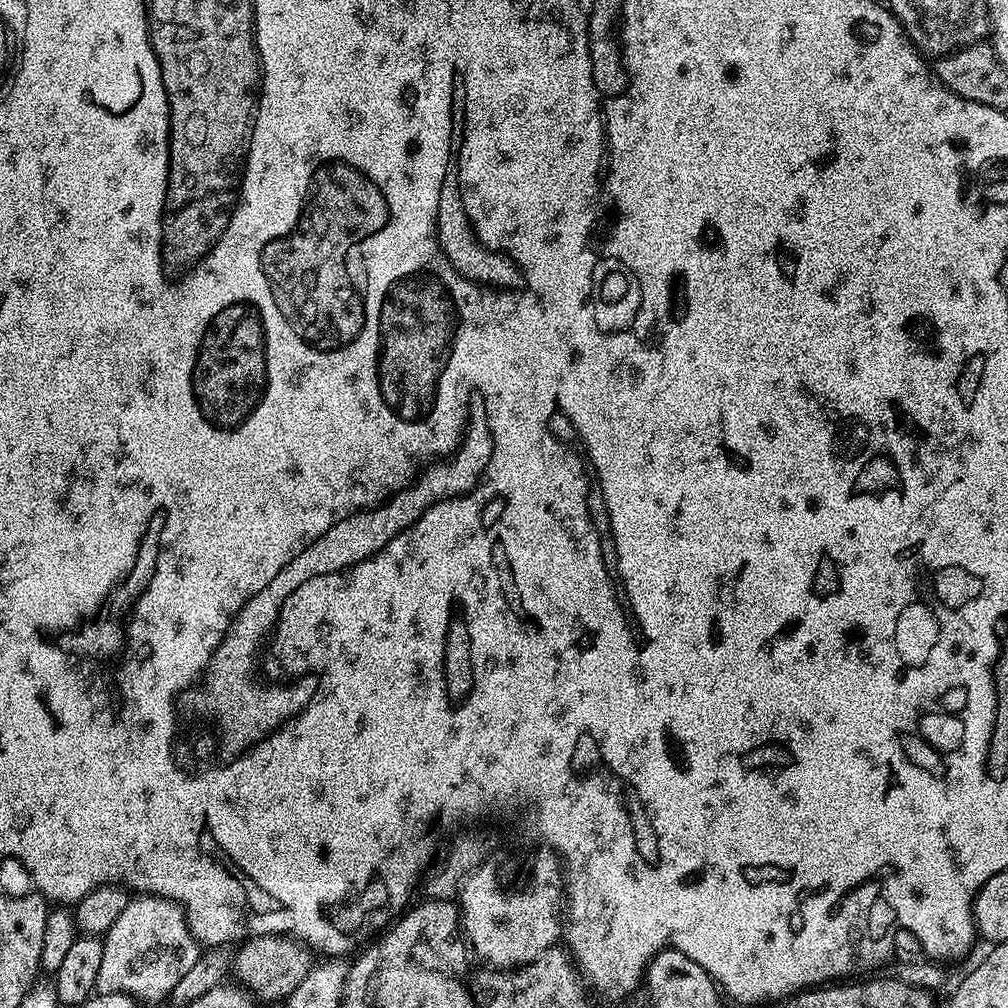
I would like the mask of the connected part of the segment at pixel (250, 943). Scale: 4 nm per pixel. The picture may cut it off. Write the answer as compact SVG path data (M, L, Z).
M250 936L236 950L232 956L231 975L235 983L247 988L257 1001L287 1000L290 994L294 994L298 982L302 982L314 967L314 956L308 945L292 936Z

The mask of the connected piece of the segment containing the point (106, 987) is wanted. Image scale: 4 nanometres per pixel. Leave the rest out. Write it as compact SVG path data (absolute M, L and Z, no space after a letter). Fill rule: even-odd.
M140 894L129 899L118 922L102 937L102 970L98 970L101 993L125 992L137 1001L160 1000L171 997L174 986L194 962L198 962L202 948L193 938L184 917L184 909L165 896Z

